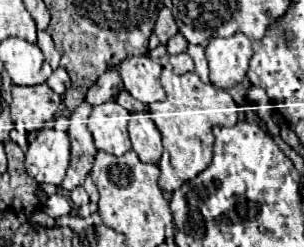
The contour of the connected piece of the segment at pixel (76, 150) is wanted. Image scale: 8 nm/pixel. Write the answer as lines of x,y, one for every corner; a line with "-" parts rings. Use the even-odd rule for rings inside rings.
83,102
71,116
69,116
69,138
71,138
71,162
67,168
67,174
61,182
63,190
73,190
81,186
87,178
87,174
93,168
93,160
97,154
93,136
87,128
87,118
91,114
91,106

